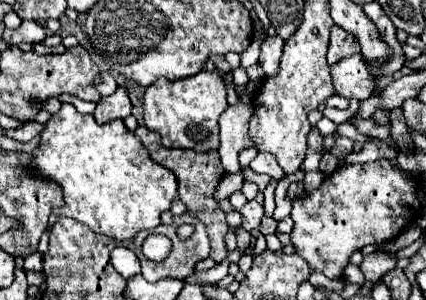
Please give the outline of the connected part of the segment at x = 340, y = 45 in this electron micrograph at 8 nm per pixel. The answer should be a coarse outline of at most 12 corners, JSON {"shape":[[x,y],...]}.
{"shape":[[341,26],[331,28],[327,52],[335,64],[361,50],[359,42]]}

